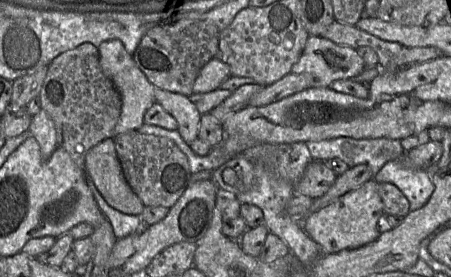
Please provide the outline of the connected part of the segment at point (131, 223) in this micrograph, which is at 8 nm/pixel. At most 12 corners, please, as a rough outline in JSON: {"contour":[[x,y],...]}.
{"contour":[[85,169],[85,180],[116,239],[140,232],[140,215],[124,214],[109,206]]}

